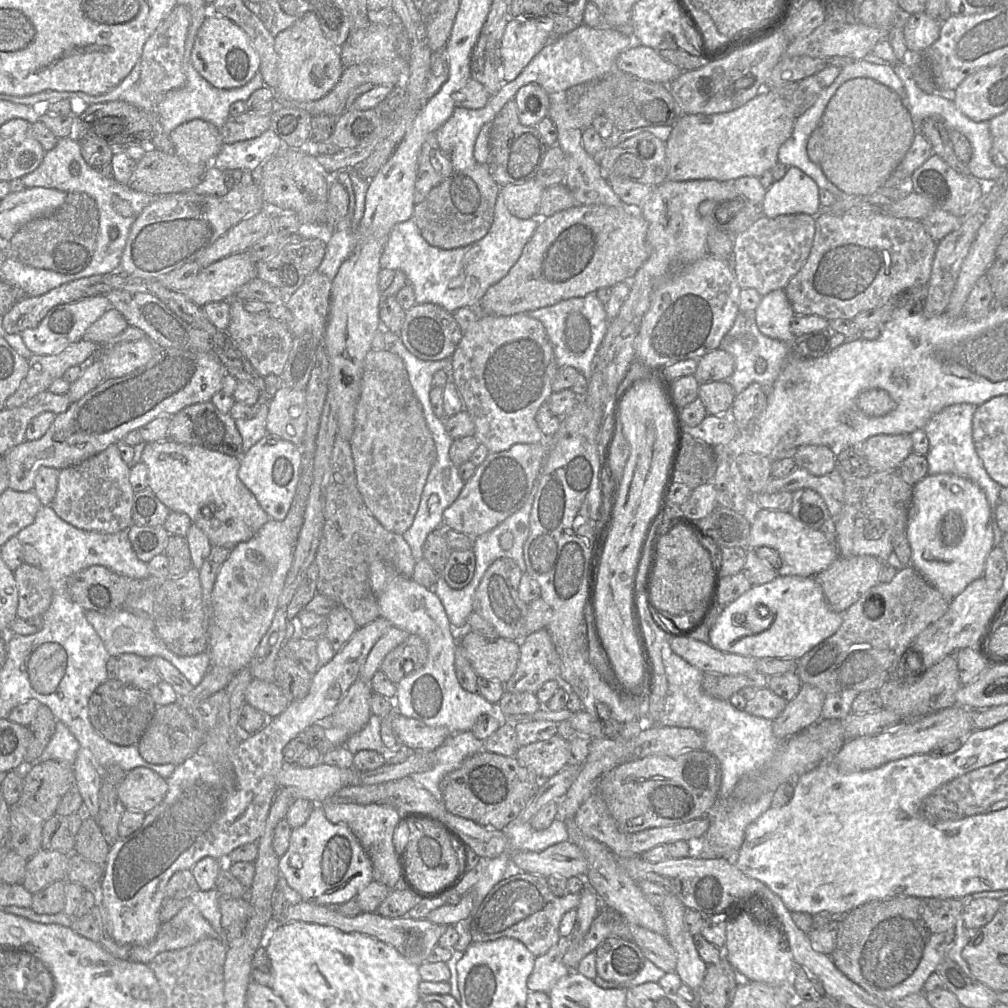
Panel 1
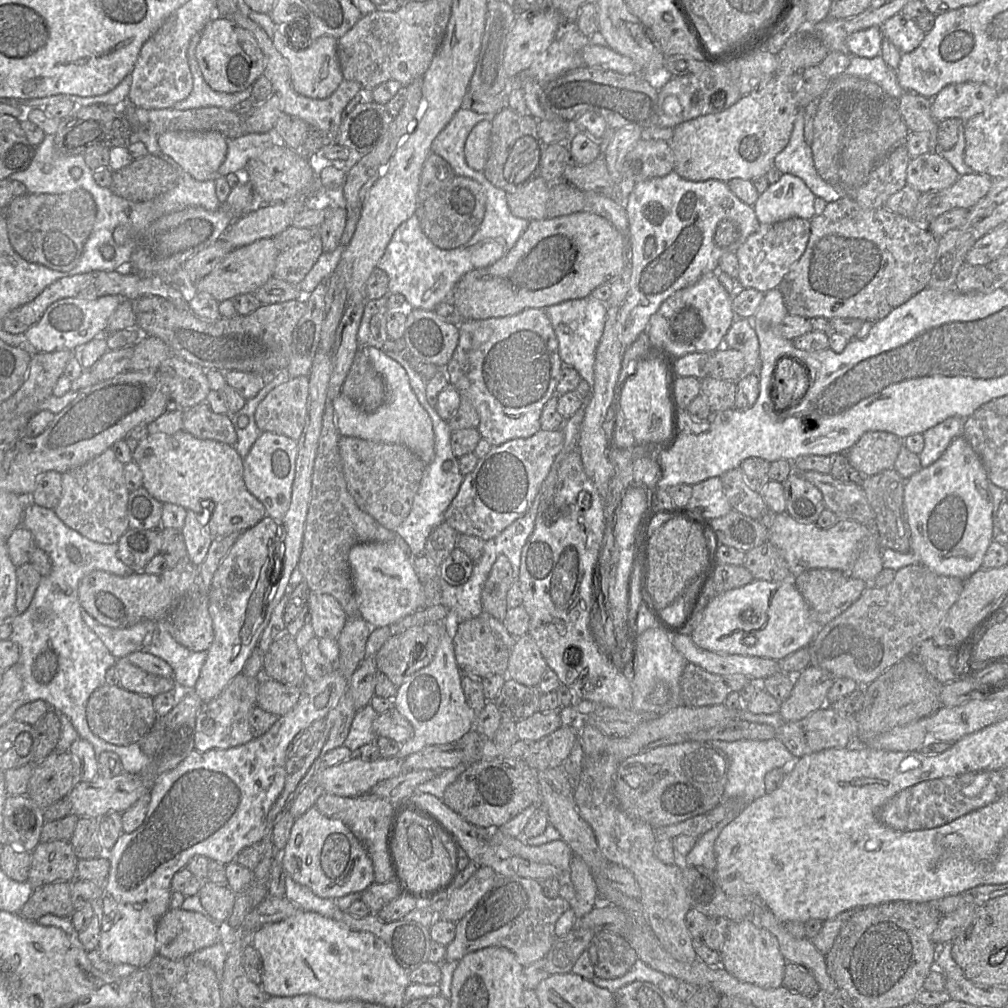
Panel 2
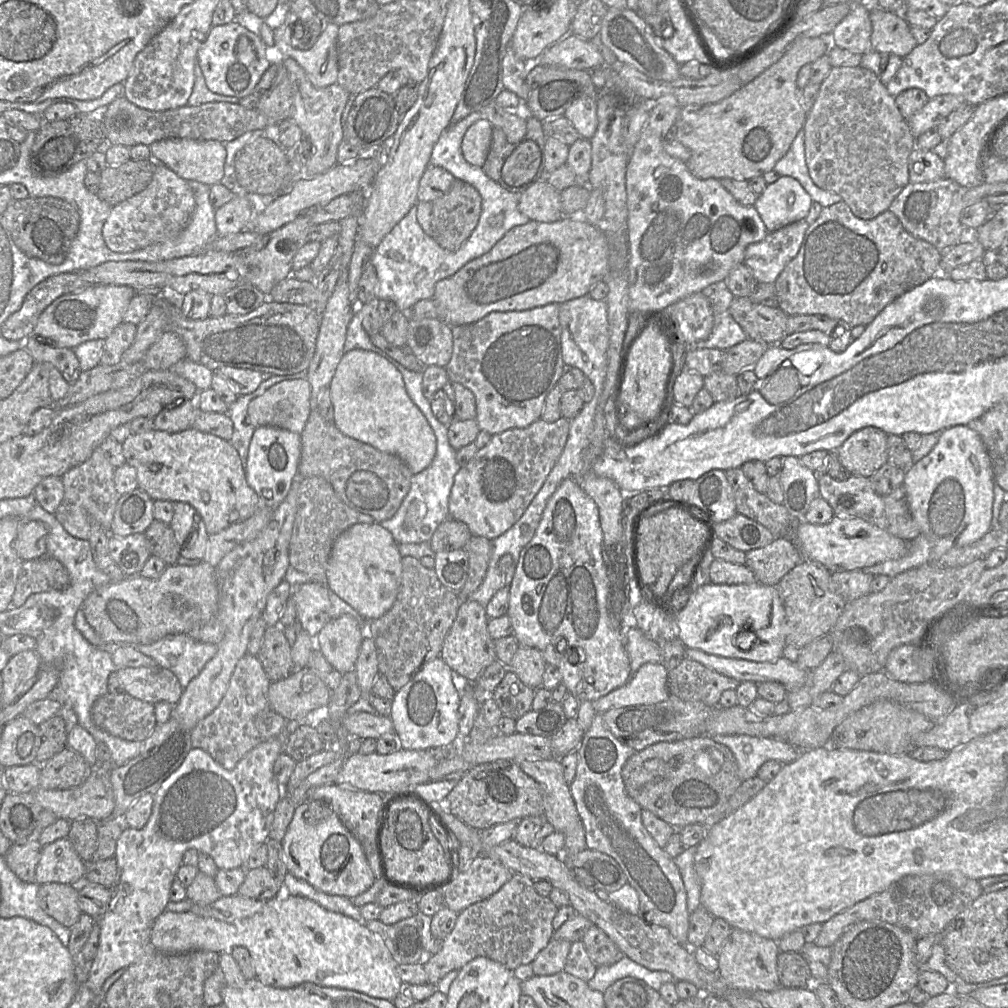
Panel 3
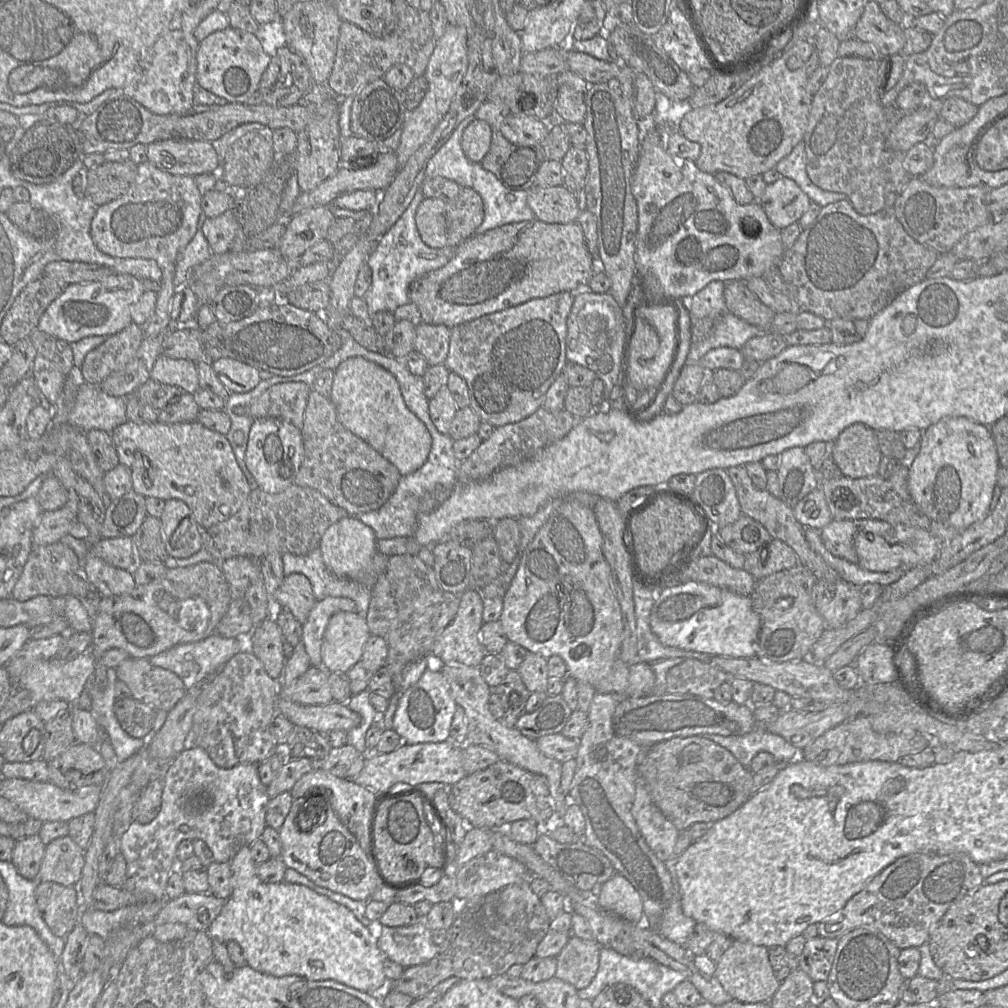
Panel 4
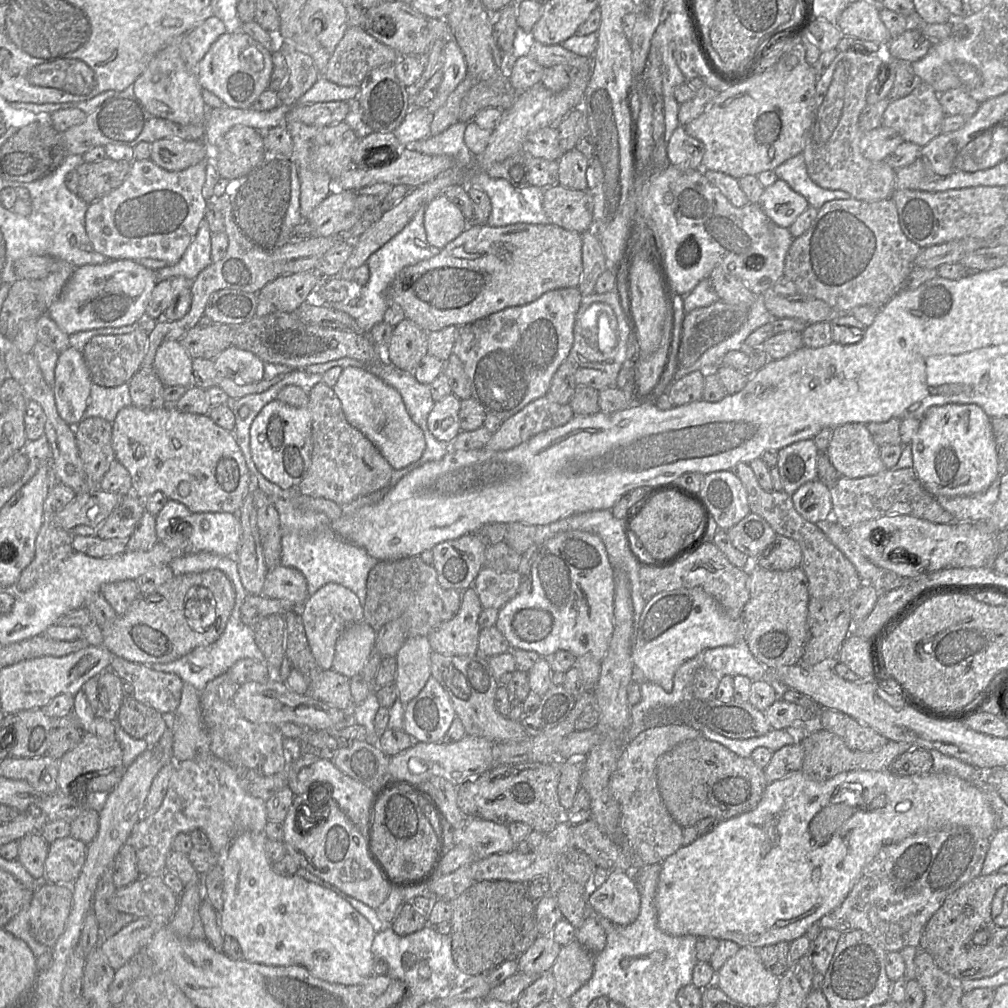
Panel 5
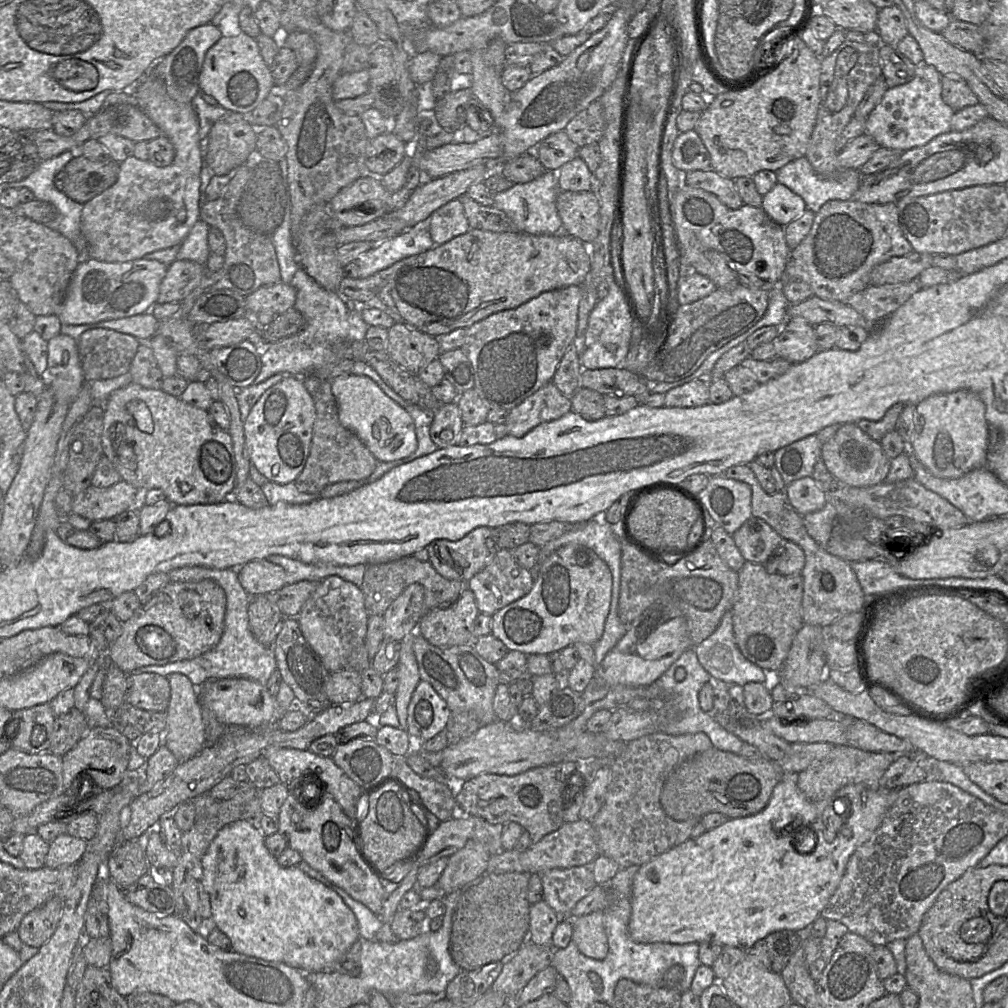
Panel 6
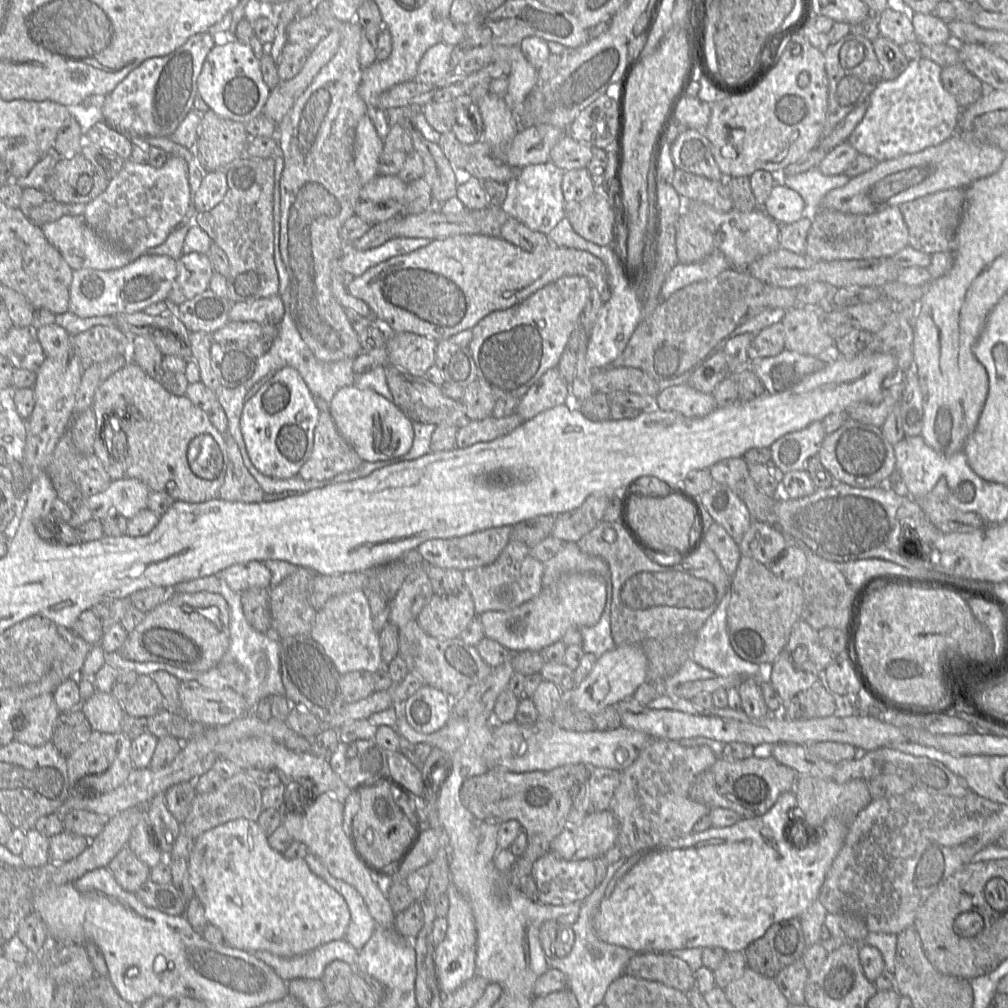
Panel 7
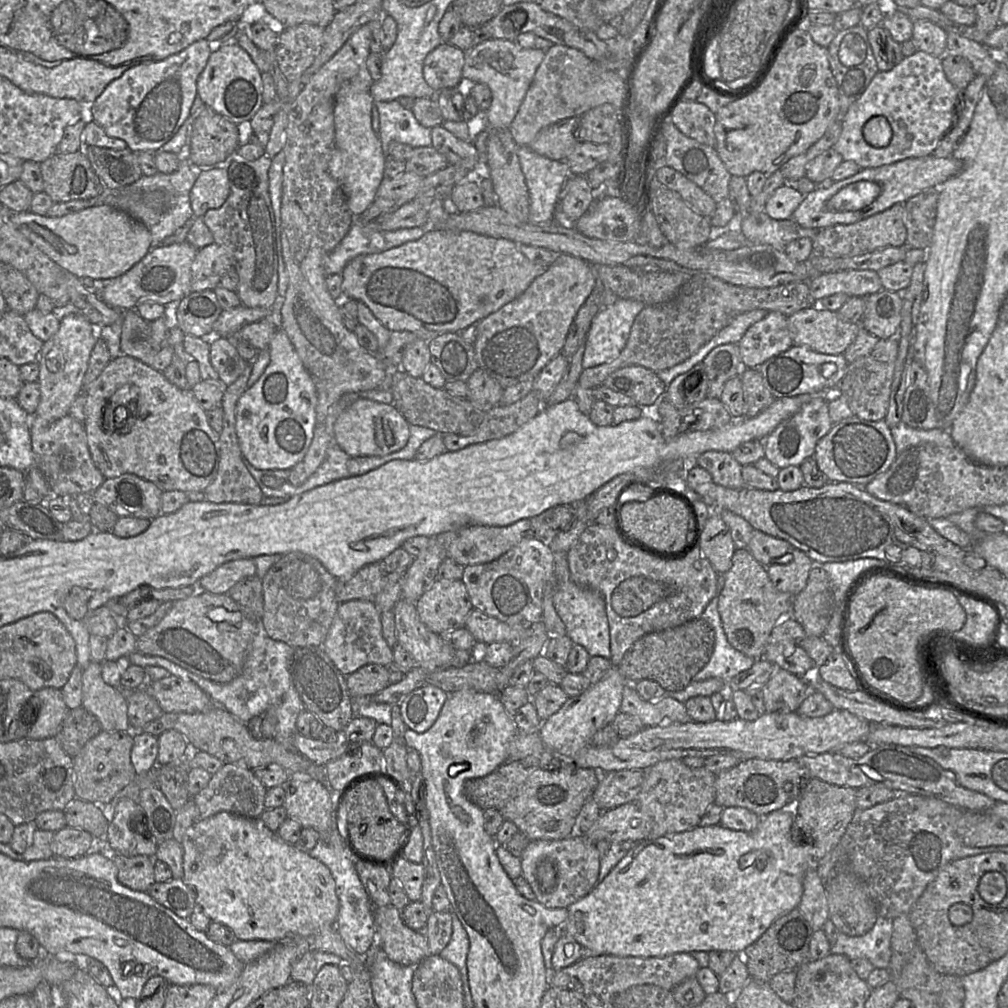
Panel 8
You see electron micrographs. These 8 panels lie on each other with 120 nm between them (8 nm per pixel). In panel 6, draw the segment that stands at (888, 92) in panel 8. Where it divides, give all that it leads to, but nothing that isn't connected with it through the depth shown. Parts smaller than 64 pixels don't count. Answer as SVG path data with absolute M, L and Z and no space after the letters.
M917 66L910 82L887 89L880 103L866 118L865 134L872 136L880 147L907 151L951 131L955 111L942 99L941 78L933 66Z

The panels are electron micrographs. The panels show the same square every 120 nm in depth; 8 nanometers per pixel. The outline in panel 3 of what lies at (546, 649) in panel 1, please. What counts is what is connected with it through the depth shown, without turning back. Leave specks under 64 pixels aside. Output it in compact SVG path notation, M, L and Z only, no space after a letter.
M519 646L507 668L512 670L525 685L537 689L542 686L546 664L538 649Z

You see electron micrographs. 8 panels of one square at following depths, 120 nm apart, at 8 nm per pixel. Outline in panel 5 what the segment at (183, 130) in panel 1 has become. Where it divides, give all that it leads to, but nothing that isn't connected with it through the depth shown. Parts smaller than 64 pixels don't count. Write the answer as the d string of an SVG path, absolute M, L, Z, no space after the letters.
M162 138L150 145L149 159L167 171L181 171L207 158L203 141Z

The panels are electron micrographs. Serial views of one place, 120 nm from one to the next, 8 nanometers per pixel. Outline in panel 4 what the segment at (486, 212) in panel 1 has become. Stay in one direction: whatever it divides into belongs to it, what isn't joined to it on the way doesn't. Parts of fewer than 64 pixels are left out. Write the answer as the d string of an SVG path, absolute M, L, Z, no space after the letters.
M461 187L458 196L446 202L446 232L448 246L457 247L471 237L484 219L484 204L478 192Z

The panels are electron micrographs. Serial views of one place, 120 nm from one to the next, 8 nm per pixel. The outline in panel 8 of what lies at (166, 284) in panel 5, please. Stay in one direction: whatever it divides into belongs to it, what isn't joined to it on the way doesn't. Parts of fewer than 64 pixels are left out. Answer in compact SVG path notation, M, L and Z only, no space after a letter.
M215 242L197 251L191 267L191 292L214 290L222 276L233 267L233 256Z

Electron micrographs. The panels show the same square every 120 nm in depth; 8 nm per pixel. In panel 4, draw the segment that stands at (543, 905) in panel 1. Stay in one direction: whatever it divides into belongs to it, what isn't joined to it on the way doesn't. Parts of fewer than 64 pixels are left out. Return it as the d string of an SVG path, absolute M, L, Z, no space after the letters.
M530 878L524 879L499 891L486 895L481 903L477 903L464 911L446 930L446 939L440 947L440 952L429 962L406 968L401 978L389 982L387 988L411 996L417 1000L429 992L436 985L450 977L460 980L490 979L498 975L505 975L515 964L524 965L535 956L537 946L550 931L551 919L537 896L530 887Z

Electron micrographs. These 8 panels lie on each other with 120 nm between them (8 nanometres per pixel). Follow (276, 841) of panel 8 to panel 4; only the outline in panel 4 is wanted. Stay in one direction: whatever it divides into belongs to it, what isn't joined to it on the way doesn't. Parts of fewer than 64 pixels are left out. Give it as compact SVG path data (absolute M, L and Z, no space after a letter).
M243 846L233 856L230 868L231 894L207 929L212 940L224 944L236 941L243 950L246 963L267 975L297 975L311 981L334 980L368 994L382 994L388 987L383 972L386 958L378 947L374 931L365 927L348 908L301 884L262 882L256 874L250 846Z

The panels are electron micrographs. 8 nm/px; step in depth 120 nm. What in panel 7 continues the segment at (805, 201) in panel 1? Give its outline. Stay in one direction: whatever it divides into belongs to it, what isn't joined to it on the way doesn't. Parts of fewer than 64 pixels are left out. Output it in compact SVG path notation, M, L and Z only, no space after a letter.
M779 181L775 182L763 207L759 208L780 225L794 223L807 213L802 197Z

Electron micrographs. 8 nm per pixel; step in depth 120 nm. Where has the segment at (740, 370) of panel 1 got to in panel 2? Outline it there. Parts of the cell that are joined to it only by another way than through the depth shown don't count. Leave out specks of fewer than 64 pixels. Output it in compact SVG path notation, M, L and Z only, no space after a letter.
M735 318L723 339L722 347L743 353L745 373L757 374L760 369L759 340L751 318Z

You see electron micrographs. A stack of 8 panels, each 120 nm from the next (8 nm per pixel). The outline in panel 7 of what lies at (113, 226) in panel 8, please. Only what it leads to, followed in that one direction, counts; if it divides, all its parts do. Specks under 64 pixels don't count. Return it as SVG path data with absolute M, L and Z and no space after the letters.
M64 215L57 221L41 226L46 239L61 253L72 270L92 268L96 270L116 270L130 264L135 258L128 252L110 244L86 223L84 215Z

